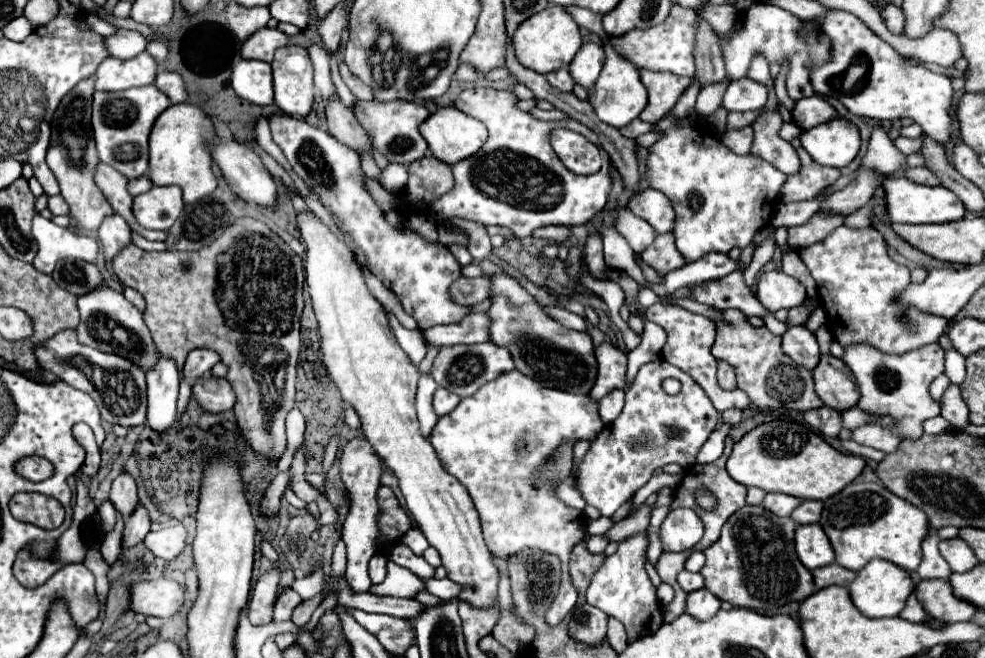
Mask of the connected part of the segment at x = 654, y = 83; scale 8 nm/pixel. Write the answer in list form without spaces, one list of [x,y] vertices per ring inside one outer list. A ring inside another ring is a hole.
[[[640,69],[640,79],[648,89],[648,105],[640,113],[640,119],[648,123],[658,123],[692,83],[690,77],[674,77],[672,73],[650,73],[648,69]]]

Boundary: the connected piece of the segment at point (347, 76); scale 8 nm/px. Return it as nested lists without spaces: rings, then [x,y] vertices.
[[[346,65],[340,67],[340,77],[344,79],[344,83],[348,85],[348,89],[356,95],[356,99],[374,99],[374,93],[368,85],[364,85],[358,77],[354,77]]]

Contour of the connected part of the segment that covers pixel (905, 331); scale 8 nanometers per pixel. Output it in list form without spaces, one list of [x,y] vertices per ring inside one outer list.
[[[838,227],[824,241],[806,247],[800,259],[818,285],[818,299],[828,315],[828,327],[842,347],[866,343],[882,353],[904,355],[930,343],[938,343],[948,319],[924,313],[918,307],[902,307],[898,295],[910,285],[910,271],[888,257],[886,243],[878,231]]]

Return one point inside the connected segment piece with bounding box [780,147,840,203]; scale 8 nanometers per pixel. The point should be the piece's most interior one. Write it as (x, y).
(811, 178)

